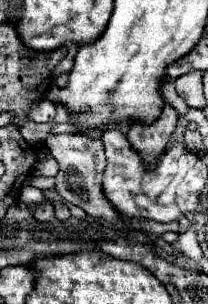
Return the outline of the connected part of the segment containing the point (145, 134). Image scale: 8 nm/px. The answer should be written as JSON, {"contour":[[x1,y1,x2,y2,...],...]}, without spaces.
{"contour":[[164,103,162,113,156,121,152,123,142,123,142,121,132,121,128,129,128,139,132,145,136,145,136,151,144,155,144,161,152,167,156,163,156,155,164,151,164,147,170,141,170,135,176,127,178,113,170,103]]}

